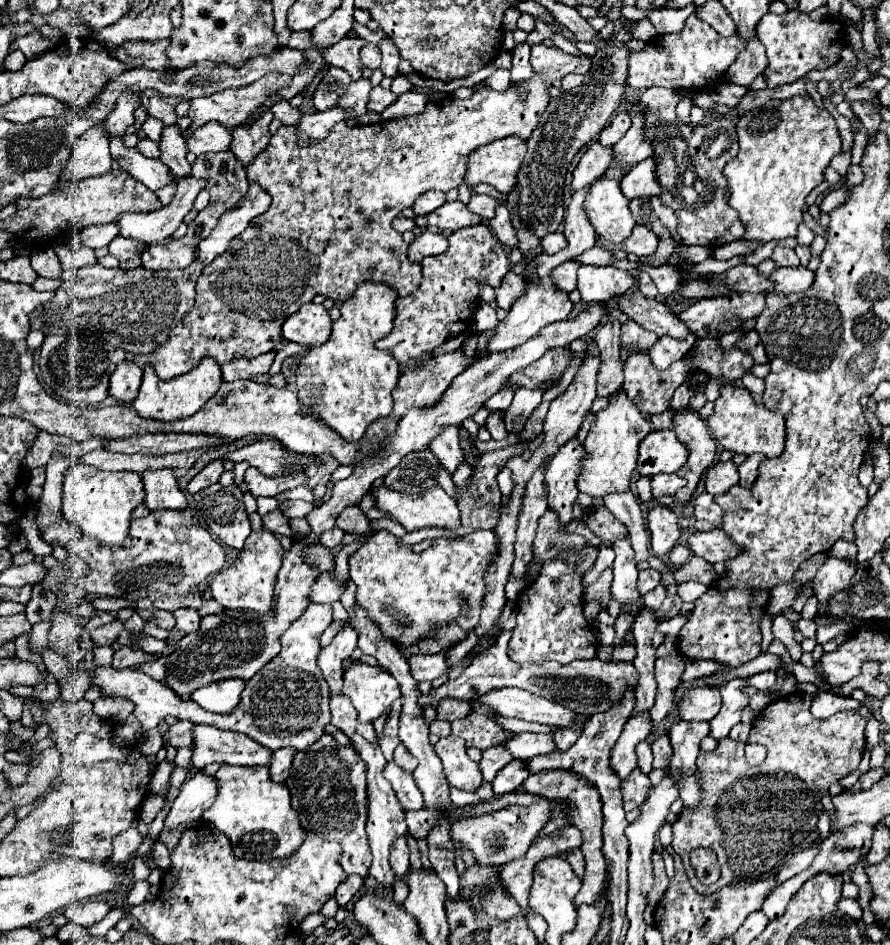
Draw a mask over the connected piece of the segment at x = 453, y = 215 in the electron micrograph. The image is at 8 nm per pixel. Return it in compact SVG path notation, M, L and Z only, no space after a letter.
M455 200L455 202L443 204L443 208L437 208L435 212L431 212L427 216L415 216L413 222L419 228L439 228L441 232L455 232L459 228L479 224L481 218L475 216L473 212L469 212L465 204Z

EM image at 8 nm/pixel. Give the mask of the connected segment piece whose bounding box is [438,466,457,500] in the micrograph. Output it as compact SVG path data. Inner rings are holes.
M439 466L438 484L445 490L445 492L453 499L456 500L457 492L455 485L451 479L451 475L441 466Z

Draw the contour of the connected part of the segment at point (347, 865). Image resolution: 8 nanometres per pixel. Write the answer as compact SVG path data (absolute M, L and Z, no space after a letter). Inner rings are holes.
M329 734L311 744L307 752L297 752L287 780L291 792L291 806L297 810L301 826L317 836L339 840L343 844L343 870L347 874L367 876L371 866L371 850L365 832L367 820L367 778L365 764L353 746L339 746ZM361 770L361 772L355 772Z

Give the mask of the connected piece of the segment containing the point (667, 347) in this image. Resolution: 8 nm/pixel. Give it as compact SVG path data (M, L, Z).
M693 332L683 340L675 340L671 336L661 336L649 350L649 356L651 356L655 368L659 368L659 370L669 368L673 362L681 360L691 350L695 340L697 340L697 334L693 334Z

